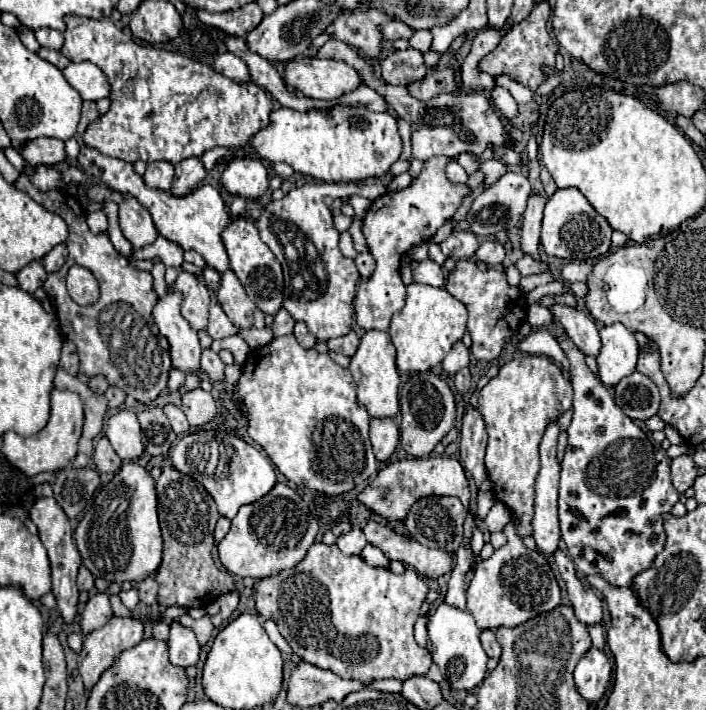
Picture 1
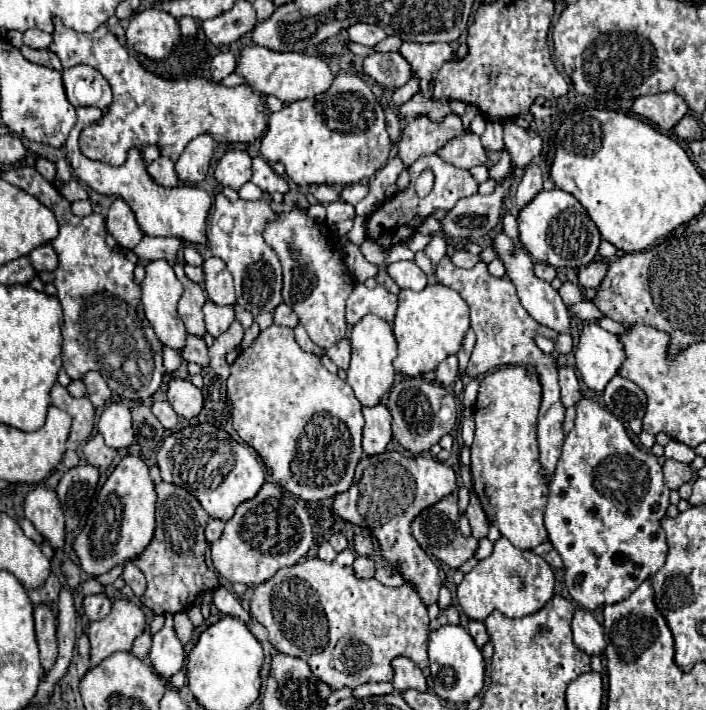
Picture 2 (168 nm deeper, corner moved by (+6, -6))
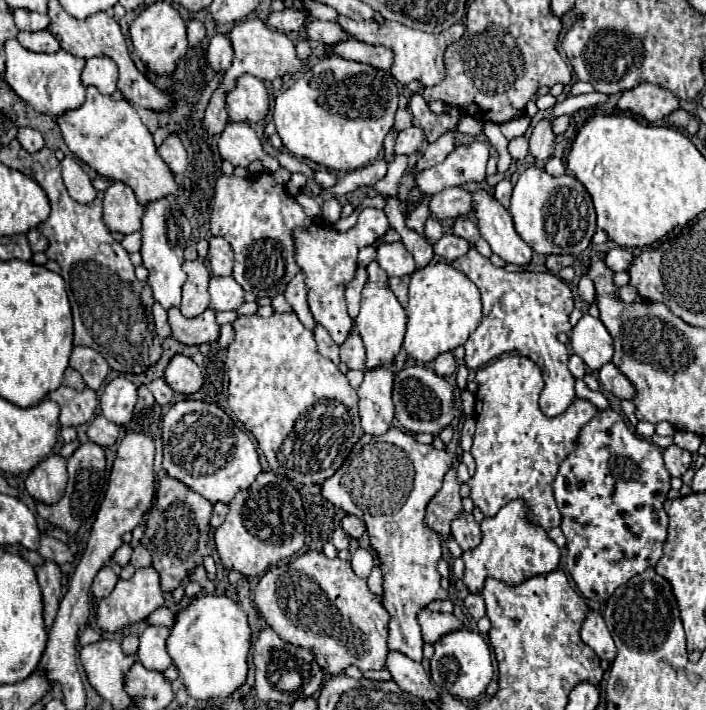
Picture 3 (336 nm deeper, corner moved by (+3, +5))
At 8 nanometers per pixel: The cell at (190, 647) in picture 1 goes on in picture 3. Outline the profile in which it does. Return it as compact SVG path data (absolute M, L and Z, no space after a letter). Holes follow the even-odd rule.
M146 627L140 635L140 647L138 647L138 659L140 663L150 671L164 671L172 665L172 659L166 651L166 639L168 639L168 627Z

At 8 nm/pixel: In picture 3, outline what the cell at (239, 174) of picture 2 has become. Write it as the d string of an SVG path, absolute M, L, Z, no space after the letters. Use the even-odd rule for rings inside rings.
M228 121L218 139L218 151L222 159L232 165L248 167L254 159L258 159L266 172L274 173L280 167L277 159L264 153L256 131L246 121Z

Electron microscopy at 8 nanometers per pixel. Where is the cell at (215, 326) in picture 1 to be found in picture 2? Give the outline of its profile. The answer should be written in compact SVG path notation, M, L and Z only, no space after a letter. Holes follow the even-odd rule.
M211 300L205 302L203 314L205 314L207 332L213 338L217 338L219 334L223 334L231 326L231 322L235 320L235 310L233 308L217 308L217 304L213 304Z

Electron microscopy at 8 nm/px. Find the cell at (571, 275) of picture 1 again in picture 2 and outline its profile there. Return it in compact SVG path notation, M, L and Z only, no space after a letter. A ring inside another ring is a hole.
M603 260L581 266L577 270L577 284L581 288L597 288L597 284L601 282L601 276L605 276L605 268L607 268L607 262Z

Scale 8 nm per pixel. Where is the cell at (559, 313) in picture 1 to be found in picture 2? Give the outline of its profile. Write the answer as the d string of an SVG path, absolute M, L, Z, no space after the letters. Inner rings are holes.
M505 232L497 234L497 238L493 240L493 248L495 248L497 256L503 260L505 270L507 270L507 276L509 276L511 282L515 284L517 296L519 296L523 308L529 312L529 316L533 316L533 320L537 320L539 324L543 324L543 326L555 330L557 334L571 334L571 316L569 316L567 306L563 304L559 292L551 288L549 282L539 280L537 276L533 276L533 262L531 262L531 258L529 258L529 254L527 254L523 248L515 246Z

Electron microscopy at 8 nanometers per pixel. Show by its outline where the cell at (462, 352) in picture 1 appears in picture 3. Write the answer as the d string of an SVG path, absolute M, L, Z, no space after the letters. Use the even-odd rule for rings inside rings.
M450 351L442 353L442 355L438 355L434 359L434 371L436 371L438 377L450 377L450 375L454 375L456 367L458 367L458 363L456 363L456 359L454 359L454 355Z

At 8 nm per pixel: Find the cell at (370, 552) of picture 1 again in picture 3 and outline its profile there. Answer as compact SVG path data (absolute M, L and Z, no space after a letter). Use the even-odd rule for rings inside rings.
M360 547L360 549L352 555L352 569L354 569L354 573L356 573L358 577L366 579L366 577L370 575L372 567L374 567L374 557L372 557L372 553L370 553L368 549L362 549L362 547Z

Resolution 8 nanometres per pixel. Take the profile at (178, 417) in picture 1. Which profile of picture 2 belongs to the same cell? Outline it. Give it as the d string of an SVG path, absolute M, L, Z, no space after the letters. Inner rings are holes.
M153 402L151 410L153 410L153 414L159 418L159 422L161 422L167 430L173 430L173 428L177 426L179 418L177 418L175 410L169 406L169 402Z

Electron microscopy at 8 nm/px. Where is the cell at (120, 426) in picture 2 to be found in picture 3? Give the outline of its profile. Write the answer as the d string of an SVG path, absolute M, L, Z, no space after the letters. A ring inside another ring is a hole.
M118 375L116 379L112 379L106 385L106 389L100 397L102 415L116 425L128 423L132 419L132 409L136 405L136 397L138 397L138 387L124 375Z

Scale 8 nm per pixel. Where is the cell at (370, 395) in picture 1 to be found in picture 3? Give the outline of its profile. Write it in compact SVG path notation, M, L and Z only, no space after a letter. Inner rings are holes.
M372 261L366 267L368 273L368 281L362 289L362 301L360 301L360 313L356 317L356 329L366 345L366 369L372 369L376 365L390 365L396 357L396 353L402 347L402 339L406 333L406 311L400 305L400 301L396 299L396 295L392 293L390 285L388 285L388 275L384 273L384 269Z

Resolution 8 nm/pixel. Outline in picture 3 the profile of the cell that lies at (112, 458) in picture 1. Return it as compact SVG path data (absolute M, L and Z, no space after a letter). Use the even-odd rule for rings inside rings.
M98 415L90 425L88 425L88 439L102 445L110 447L118 439L118 425L108 421L104 415Z

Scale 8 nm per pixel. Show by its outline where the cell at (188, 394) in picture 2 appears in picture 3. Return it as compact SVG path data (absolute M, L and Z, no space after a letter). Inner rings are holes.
M174 355L166 367L166 383L184 395L192 395L202 387L200 367L186 355Z

